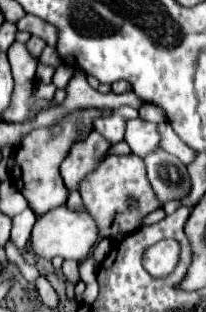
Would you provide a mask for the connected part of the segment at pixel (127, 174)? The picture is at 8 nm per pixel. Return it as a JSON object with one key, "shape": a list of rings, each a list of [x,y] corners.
{"shape":[[[109,154],[103,160],[103,164],[83,180],[79,192],[87,210],[101,212],[101,220],[95,220],[99,224],[99,236],[109,240],[113,238],[115,242],[123,240],[123,236],[129,236],[131,232],[141,228],[143,218],[160,208],[160,202],[145,174],[145,164],[135,154]]]}

